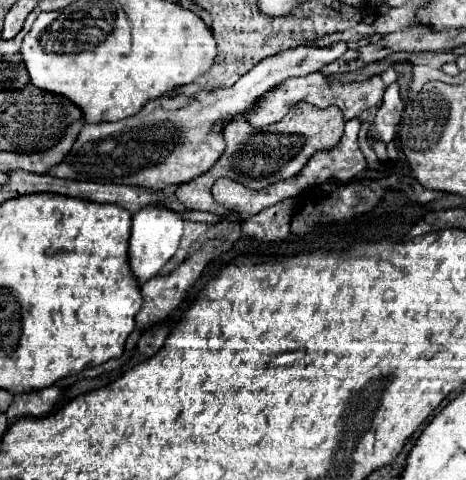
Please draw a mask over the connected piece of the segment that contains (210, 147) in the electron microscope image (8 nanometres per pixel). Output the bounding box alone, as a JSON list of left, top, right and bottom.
[50,41,348,189]

